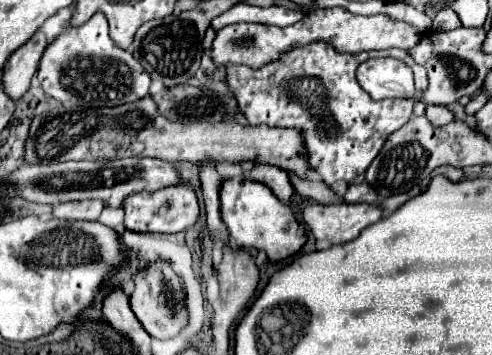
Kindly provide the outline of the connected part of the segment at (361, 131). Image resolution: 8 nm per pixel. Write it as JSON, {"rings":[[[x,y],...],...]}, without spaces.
{"rings":[[[310,43],[308,47],[298,47],[288,55],[282,55],[276,63],[270,63],[262,69],[236,67],[228,65],[228,85],[240,103],[240,111],[246,115],[250,125],[266,123],[268,127],[300,127],[304,131],[304,143],[308,147],[312,171],[316,171],[328,185],[334,181],[352,179],[366,171],[366,167],[376,159],[388,135],[408,123],[412,117],[414,101],[412,99],[382,99],[374,101],[358,83],[356,69],[362,61],[368,61],[372,55],[380,55],[388,51],[372,51],[360,55],[340,55],[332,51],[332,45],[326,43]]]}

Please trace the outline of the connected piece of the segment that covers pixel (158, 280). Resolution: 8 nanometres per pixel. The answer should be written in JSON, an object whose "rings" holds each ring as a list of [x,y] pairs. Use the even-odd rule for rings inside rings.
{"rings":[[[168,259],[150,261],[144,269],[134,275],[134,291],[130,295],[132,311],[136,313],[142,327],[148,335],[156,339],[172,339],[176,337],[188,323],[188,309],[184,305],[184,291],[180,285],[180,277],[170,267]]]}

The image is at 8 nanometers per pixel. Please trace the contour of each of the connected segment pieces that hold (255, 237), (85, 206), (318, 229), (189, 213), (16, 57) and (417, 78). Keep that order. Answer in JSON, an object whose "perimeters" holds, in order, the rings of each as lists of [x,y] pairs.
{"perimeters":[[[[244,175],[222,179],[220,213],[222,221],[230,231],[232,243],[244,249],[264,249],[268,259],[272,261],[280,261],[294,255],[306,243],[306,231],[302,225],[296,223],[290,207],[282,205],[278,197],[268,189],[268,185],[254,179],[246,179]]],[[[80,201],[80,203],[56,205],[52,215],[56,219],[68,219],[68,221],[96,221],[102,209],[104,205],[100,201]]],[[[312,203],[312,205],[306,205],[302,209],[302,221],[308,229],[310,235],[316,237],[316,241],[328,241],[330,245],[342,245],[350,239],[356,239],[358,233],[362,229],[366,229],[368,225],[376,223],[382,215],[382,209],[376,207],[376,205],[368,205],[368,203],[354,203],[354,205],[348,205],[348,203],[338,203],[338,205],[320,205],[320,203]]],[[[178,183],[174,187],[164,187],[154,193],[136,193],[124,199],[124,225],[130,231],[148,231],[148,233],[180,233],[188,231],[200,215],[200,205],[194,189],[190,185]]],[[[36,31],[22,47],[18,47],[10,61],[10,67],[4,71],[4,91],[12,99],[20,99],[30,89],[30,79],[36,73],[38,61],[46,49],[44,31]]],[[[396,49],[396,53],[402,53],[402,55],[406,55],[406,57],[408,57],[408,65],[410,65],[410,67],[412,67],[412,71],[414,71],[414,83],[416,83],[416,89],[426,89],[426,85],[428,85],[426,69],[424,69],[424,67],[420,67],[418,63],[414,63],[414,59],[408,55],[408,51],[400,51],[400,49]]]]}

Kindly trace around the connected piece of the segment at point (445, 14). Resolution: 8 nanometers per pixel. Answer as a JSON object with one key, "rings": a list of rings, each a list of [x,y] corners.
{"rings":[[[444,8],[435,16],[432,29],[433,31],[450,31],[461,26],[458,15],[452,9]]]}

